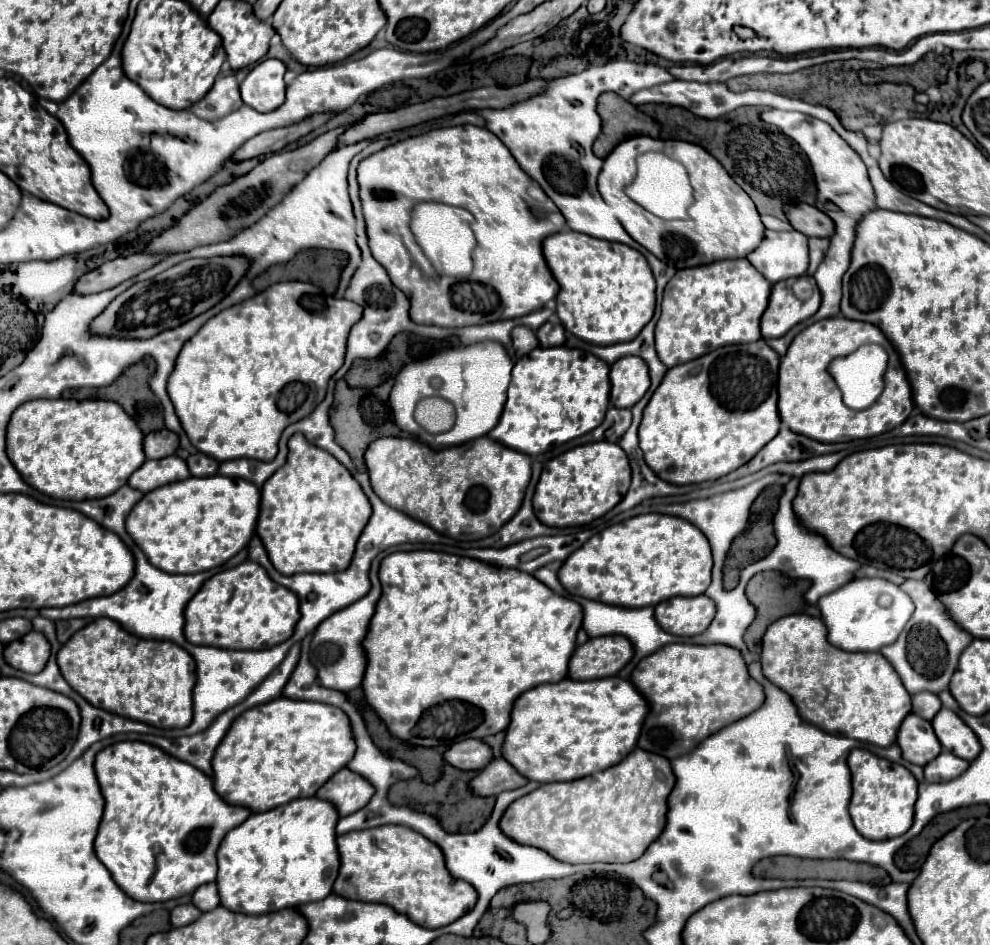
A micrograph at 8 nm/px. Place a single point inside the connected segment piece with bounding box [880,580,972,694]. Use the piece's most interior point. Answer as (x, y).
(925, 655)

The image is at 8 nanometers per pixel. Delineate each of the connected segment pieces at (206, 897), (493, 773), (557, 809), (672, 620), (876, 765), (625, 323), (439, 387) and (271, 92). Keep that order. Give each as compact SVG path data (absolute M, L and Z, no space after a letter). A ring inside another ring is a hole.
M210 882L210 884L200 886L200 888L194 892L194 896L192 896L192 904L194 904L194 906L198 906L202 912L214 910L214 908L220 904L216 884L214 884L214 882Z
M494 758L484 770L480 770L468 784L476 796L498 796L504 790L524 786L528 780L520 776L504 758Z
M632 750L620 764L606 768L598 774L572 780L542 784L534 792L514 800L502 814L500 830L518 844L528 844L548 852L566 864L584 862L630 862L644 854L644 850L660 836L666 820L666 798L674 786L674 774L670 762L658 754L646 750Z
M694 596L694 598L670 598L660 602L654 610L654 618L660 628L674 636L696 636L702 634L716 614L716 606L710 598Z
M854 748L848 756L848 766L852 772L852 802L850 816L856 830L868 840L888 840L902 836L914 818L914 802L918 782L902 764L878 758L868 750Z
M558 232L542 244L552 276L560 284L556 314L566 332L590 344L614 344L638 336L656 308L654 276L638 250L580 232Z
M476 342L462 348L442 350L430 358L408 362L400 368L400 372L394 378L394 386L390 392L390 410L394 424L412 434L418 442L442 450L450 446L460 446L470 440L476 440L480 436L486 436L496 424L506 404L506 390L510 384L510 372L512 372L512 360L504 346L500 342ZM426 396L442 396L444 400L450 400L456 408L456 424L452 430L444 434L430 434L422 426L414 422L414 408L418 400Z
M280 60L258 62L240 84L242 100L258 112L276 110L284 102L284 72L286 66Z

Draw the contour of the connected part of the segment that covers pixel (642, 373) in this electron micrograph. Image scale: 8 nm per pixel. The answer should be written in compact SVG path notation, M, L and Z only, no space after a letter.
M624 356L610 366L610 404L632 408L650 388L646 362L638 356Z

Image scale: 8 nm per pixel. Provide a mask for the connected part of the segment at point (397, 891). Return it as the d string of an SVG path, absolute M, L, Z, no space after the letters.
M378 826L374 830L348 832L338 836L336 844L340 852L340 874L334 882L334 894L342 898L388 904L424 928L442 928L448 922L454 922L460 916L464 916L476 904L478 894L474 886L464 880L454 880L450 876L444 864L442 850L434 842L406 826Z

